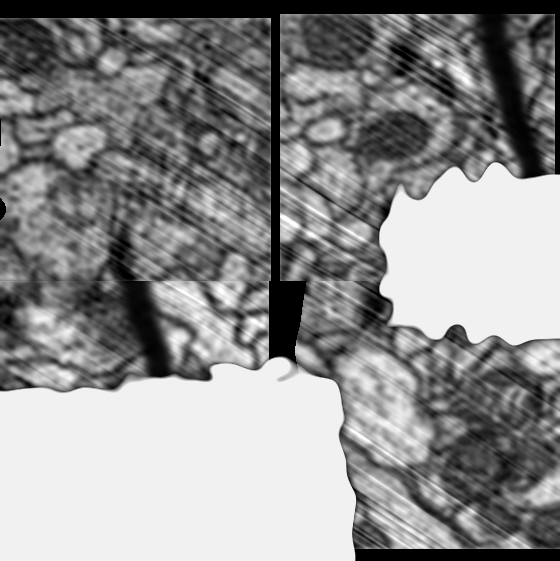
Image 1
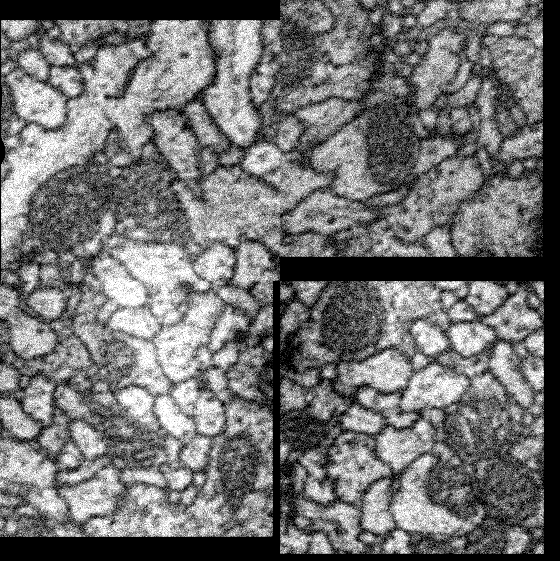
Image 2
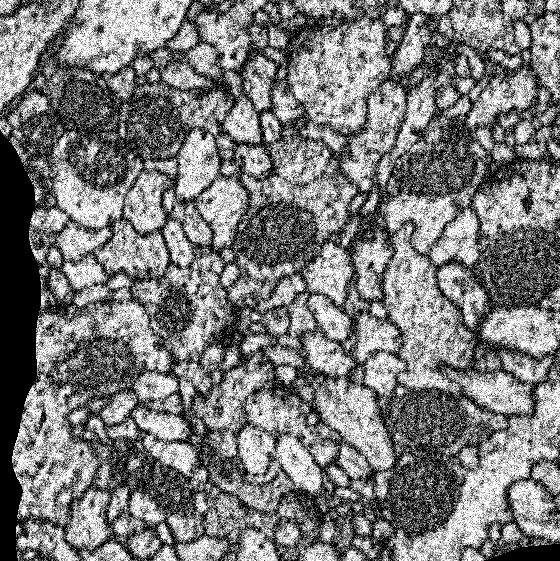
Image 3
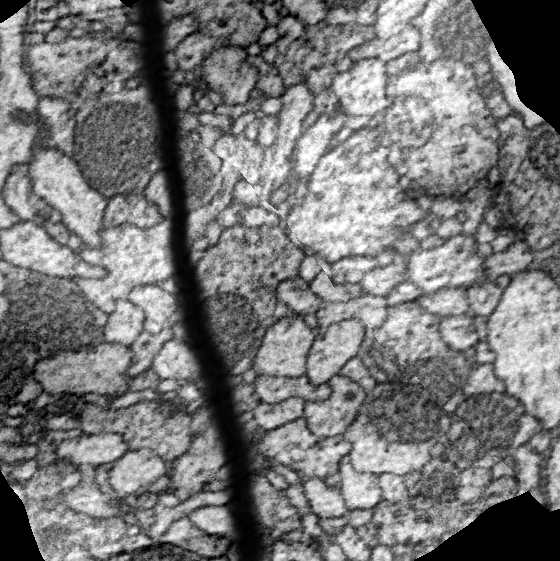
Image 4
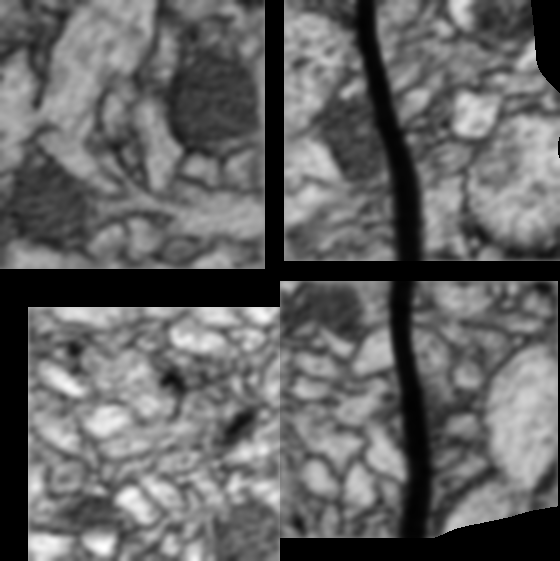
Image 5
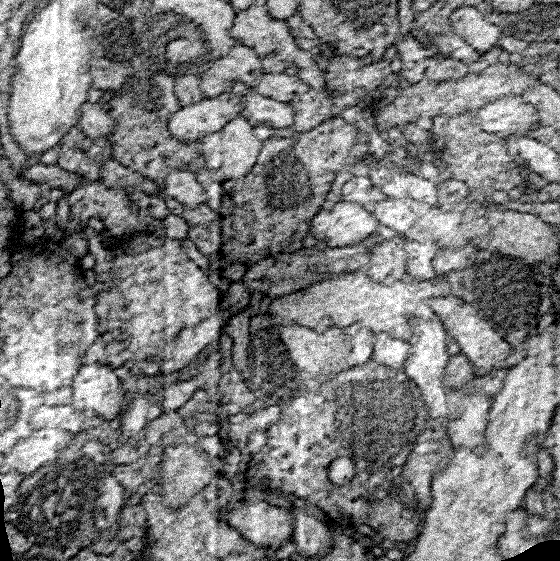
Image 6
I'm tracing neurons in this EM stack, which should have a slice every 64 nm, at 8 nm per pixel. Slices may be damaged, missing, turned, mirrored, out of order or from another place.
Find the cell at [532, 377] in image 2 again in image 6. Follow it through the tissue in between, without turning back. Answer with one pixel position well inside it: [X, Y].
[113, 174]

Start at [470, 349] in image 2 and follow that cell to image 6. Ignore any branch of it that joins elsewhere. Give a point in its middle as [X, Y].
[184, 186]

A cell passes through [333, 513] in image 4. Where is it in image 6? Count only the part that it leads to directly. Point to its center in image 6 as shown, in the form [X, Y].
[283, 3]

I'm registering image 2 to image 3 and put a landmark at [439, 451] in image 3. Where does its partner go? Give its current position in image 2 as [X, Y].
[108, 183]

